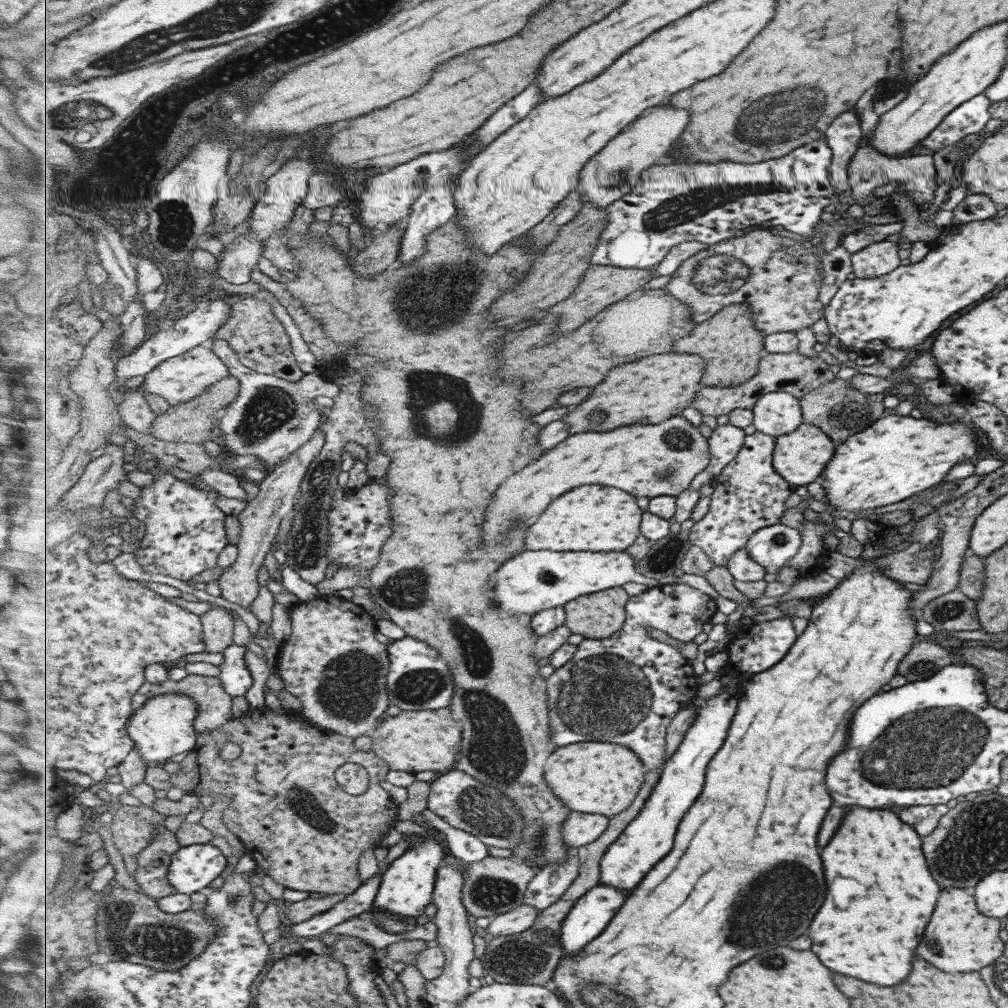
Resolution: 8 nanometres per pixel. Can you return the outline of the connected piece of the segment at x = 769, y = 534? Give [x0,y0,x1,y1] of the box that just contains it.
[747,524,803,571]

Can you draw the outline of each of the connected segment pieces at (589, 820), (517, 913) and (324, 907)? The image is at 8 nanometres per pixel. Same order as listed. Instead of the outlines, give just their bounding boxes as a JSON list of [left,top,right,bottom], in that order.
[[562,812,610,849],[487,902,541,939],[282,894,347,924]]

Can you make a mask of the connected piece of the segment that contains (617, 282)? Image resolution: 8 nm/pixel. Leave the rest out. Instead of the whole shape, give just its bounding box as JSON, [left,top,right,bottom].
[550,265,655,335]

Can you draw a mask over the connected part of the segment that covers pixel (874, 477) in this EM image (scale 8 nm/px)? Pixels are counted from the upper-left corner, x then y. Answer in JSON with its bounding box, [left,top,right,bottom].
[821,415,979,512]

